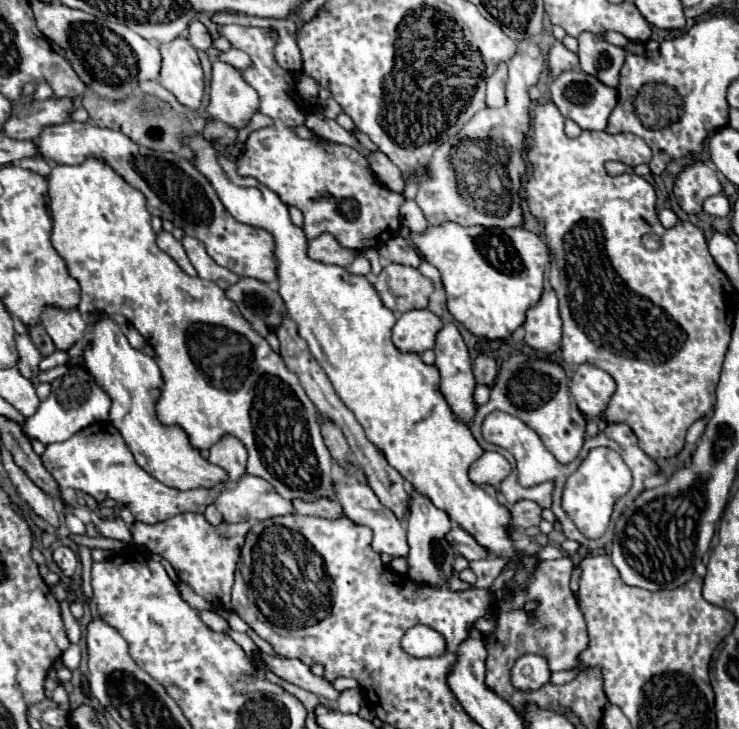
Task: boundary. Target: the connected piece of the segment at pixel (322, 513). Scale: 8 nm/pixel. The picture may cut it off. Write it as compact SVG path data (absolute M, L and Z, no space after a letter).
M294 500L294 508L296 508L298 514L320 516L320 518L326 518L326 520L338 520L340 516L344 516L344 510L334 500L318 500L318 502Z

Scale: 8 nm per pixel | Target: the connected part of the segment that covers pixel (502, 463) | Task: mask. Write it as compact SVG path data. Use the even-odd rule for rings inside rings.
M484 452L472 466L470 466L470 480L476 484L488 484L498 488L500 482L508 476L510 464L498 452Z

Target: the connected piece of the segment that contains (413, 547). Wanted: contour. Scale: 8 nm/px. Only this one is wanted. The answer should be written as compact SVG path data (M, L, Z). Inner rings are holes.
M406 482L406 492L412 496L412 508L410 508L410 520L408 520L408 576L412 580L422 580L424 584L432 588L442 588L448 584L448 580L454 574L454 548L444 540L444 536L450 532L450 518L444 510L436 508L426 496L420 496L416 490L410 488Z

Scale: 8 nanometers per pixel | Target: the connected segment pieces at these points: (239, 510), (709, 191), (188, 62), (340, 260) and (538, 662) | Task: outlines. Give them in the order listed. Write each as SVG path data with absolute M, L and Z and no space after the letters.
M250 474L226 488L214 504L226 522L258 522L294 512L292 502L284 500L272 484Z
M694 160L674 180L674 196L680 208L688 214L700 214L704 200L720 192L722 186L716 170L702 160Z
M180 36L168 44L162 44L160 54L160 84L170 90L180 104L196 110L204 96L204 70L196 48L192 48L188 38Z
M322 234L314 240L308 240L308 256L312 260L318 260L318 262L324 262L324 264L350 266L356 252L342 248L332 234Z
M528 654L516 660L512 668L512 684L516 684L516 688L520 688L522 692L530 692L542 688L548 682L550 682L550 668L542 656Z

